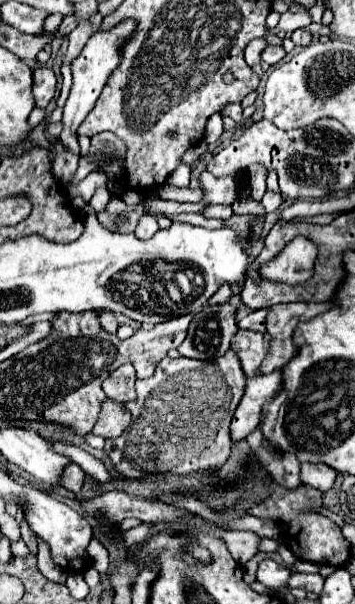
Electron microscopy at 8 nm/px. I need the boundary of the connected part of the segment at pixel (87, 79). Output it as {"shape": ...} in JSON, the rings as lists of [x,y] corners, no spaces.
{"shape":[[[122,19],[116,27],[112,27],[110,31],[96,31],[88,43],[84,45],[82,53],[72,61],[72,91],[70,91],[70,97],[64,105],[64,117],[62,117],[62,123],[64,123],[64,129],[60,133],[60,139],[62,143],[78,153],[78,139],[76,139],[76,127],[84,121],[84,117],[94,109],[94,103],[98,101],[100,97],[100,91],[104,89],[110,73],[122,63],[122,47],[132,39],[134,31],[136,31],[138,23],[134,19]]]}

